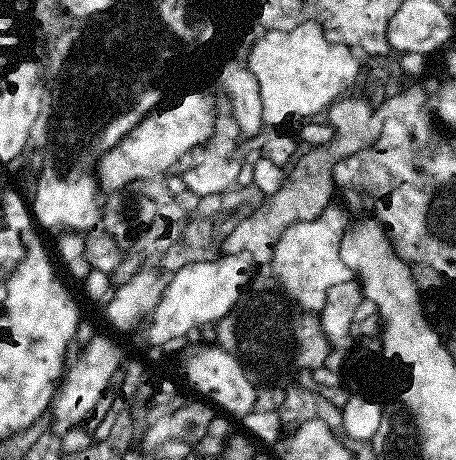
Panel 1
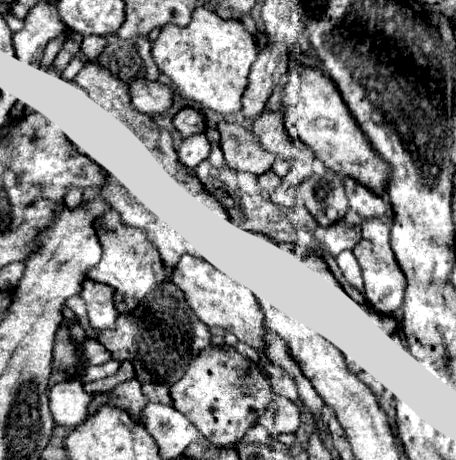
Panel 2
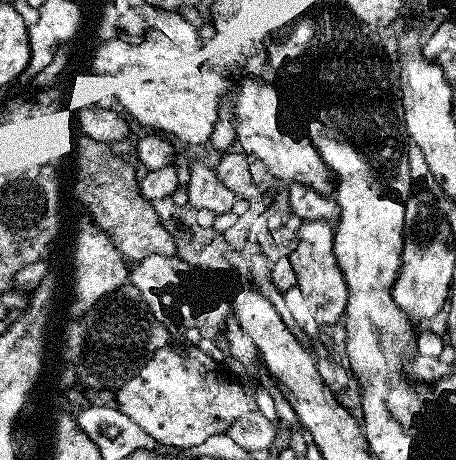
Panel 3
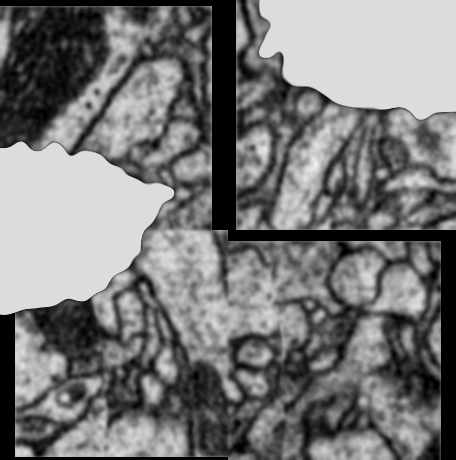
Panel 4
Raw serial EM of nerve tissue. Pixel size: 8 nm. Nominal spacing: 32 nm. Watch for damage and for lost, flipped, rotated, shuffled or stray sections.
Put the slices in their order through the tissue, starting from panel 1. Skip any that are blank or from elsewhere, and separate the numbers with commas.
1, 2, 3, 4

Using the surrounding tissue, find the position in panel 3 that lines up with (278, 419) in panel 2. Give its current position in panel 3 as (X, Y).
(248, 432)

